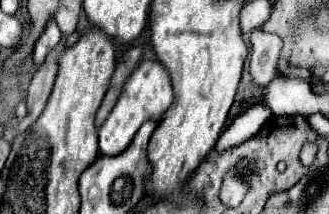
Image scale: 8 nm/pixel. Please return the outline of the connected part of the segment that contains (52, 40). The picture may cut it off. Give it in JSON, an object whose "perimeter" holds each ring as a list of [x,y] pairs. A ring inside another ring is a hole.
{"perimeter":[[[49,20],[47,30],[45,30],[43,36],[37,40],[35,50],[33,50],[33,64],[35,64],[37,68],[41,68],[41,64],[43,64],[45,58],[47,58],[47,54],[59,44],[59,40],[61,40],[61,30],[57,28],[55,20]]]}

